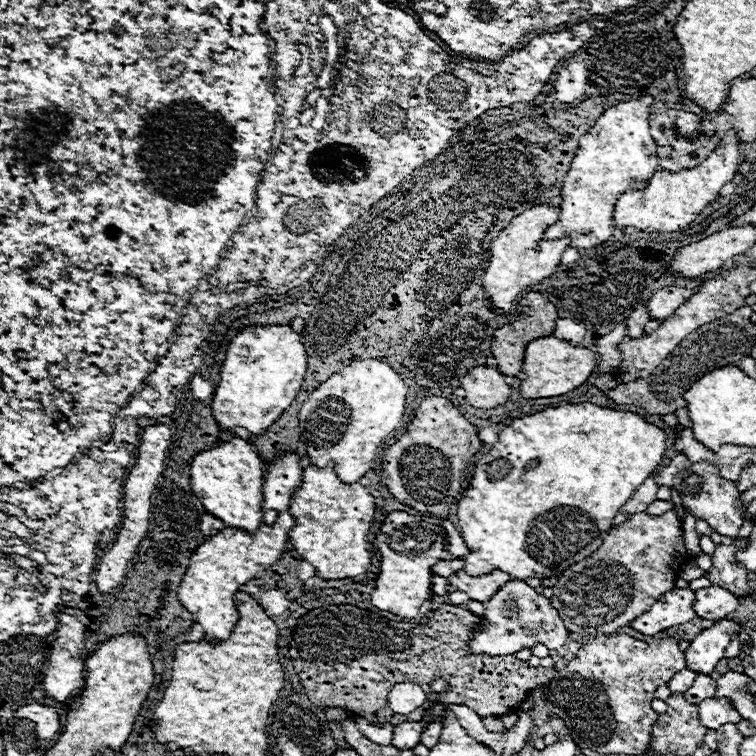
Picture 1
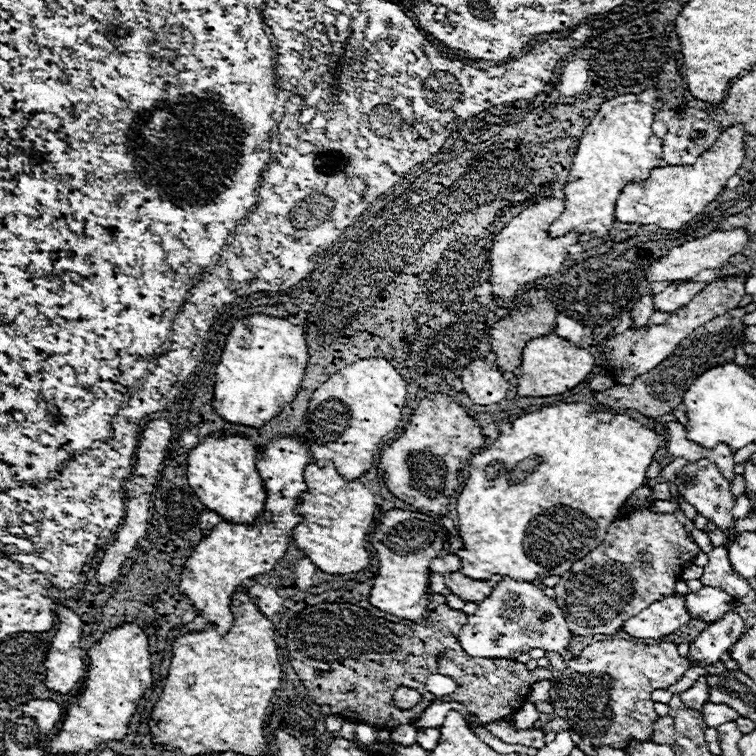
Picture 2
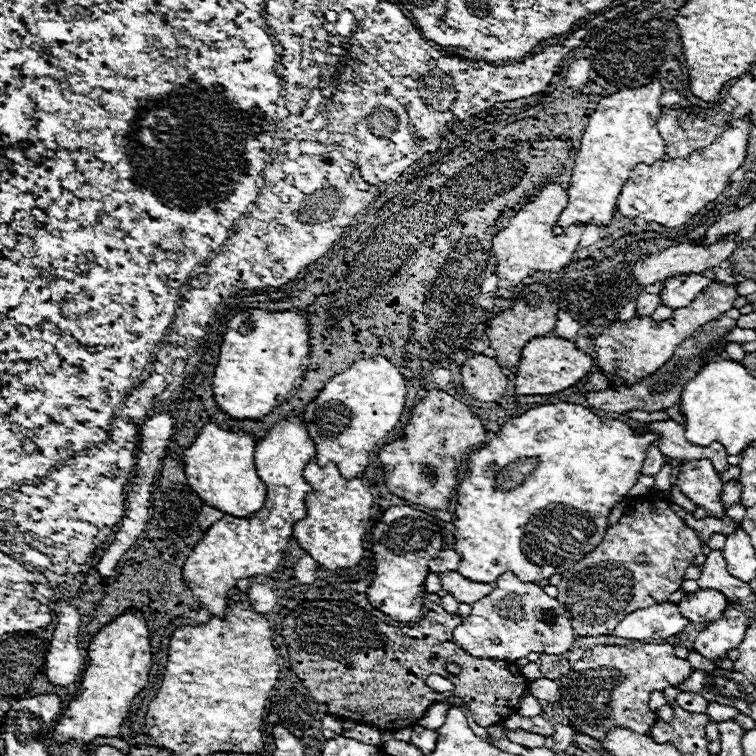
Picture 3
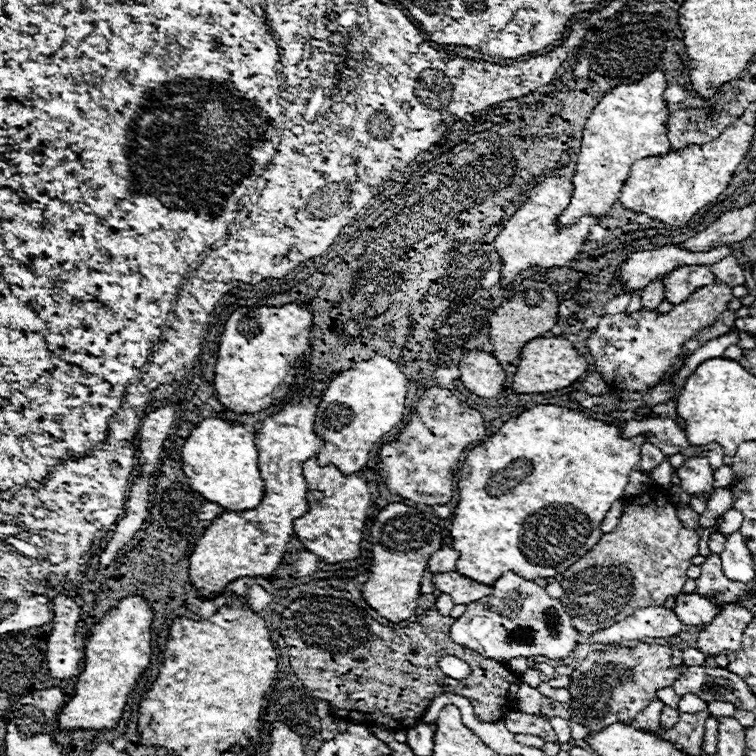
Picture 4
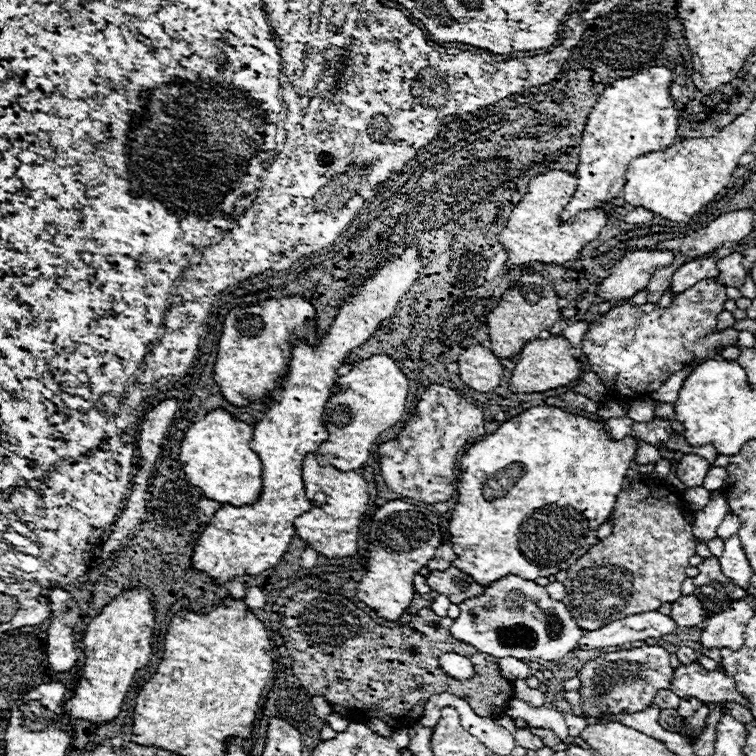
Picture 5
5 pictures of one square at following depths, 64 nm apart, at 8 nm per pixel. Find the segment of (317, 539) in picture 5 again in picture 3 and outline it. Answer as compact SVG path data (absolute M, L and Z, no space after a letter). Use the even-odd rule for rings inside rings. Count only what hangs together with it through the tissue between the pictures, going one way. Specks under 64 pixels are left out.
M314 460L306 464L304 480L312 486L312 492L306 494L306 518L294 526L294 538L322 568L338 570L358 566L366 554L364 536L372 522L374 498L360 478L346 480L334 464L318 466Z

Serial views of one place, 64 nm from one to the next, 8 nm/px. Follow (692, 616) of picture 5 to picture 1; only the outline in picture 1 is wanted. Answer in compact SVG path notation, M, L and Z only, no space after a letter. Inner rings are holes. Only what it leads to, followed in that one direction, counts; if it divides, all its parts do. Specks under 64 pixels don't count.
M710 586L710 588L696 590L694 612L698 612L698 616L706 616L708 620L726 618L738 606L740 606L740 600L732 592L728 592L726 588Z

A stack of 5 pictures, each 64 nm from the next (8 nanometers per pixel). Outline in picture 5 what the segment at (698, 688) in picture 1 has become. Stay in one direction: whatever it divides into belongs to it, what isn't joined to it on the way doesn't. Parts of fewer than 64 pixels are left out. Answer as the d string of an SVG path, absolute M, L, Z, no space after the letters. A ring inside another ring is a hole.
M688 696L688 698L682 698L682 700L680 700L680 706L678 706L676 710L678 710L678 714L680 714L682 718L686 718L686 716L692 716L700 706L702 706L702 702L700 702L698 698Z

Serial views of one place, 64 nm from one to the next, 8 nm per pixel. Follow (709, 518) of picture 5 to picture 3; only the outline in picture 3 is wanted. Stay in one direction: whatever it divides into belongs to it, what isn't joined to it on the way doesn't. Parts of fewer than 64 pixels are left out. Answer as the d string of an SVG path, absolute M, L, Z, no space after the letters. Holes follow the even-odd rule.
M728 480L726 488L722 492L722 502L726 504L726 508L730 508L734 502L740 500L740 480Z

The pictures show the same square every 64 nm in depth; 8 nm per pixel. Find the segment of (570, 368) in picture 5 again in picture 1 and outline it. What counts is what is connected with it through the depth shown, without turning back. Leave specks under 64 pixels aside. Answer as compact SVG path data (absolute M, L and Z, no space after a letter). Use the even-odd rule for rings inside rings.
M546 336L532 340L524 352L524 380L520 380L520 396L522 398L552 398L562 396L566 392L582 386L596 368L596 356L592 350L582 346L572 346L566 340Z

